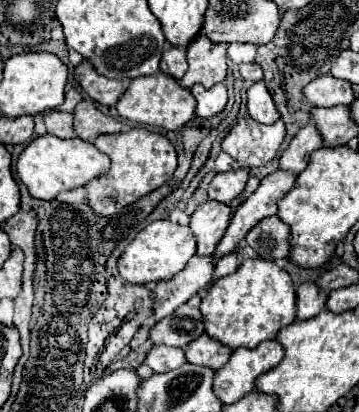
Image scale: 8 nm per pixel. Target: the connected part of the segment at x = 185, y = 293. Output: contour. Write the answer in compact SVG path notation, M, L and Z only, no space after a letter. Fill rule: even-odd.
M193 257L181 273L177 273L173 279L157 281L155 283L155 307L153 317L155 321L161 321L167 315L173 315L177 307L187 303L199 289L207 287L213 279L215 265L211 263L211 257Z

